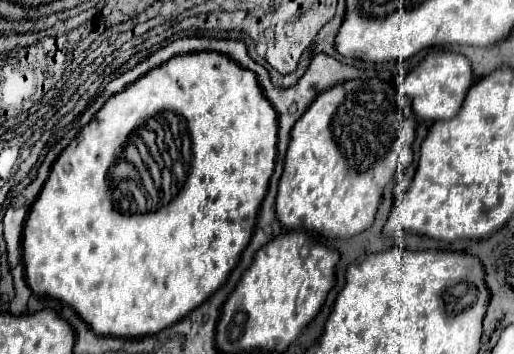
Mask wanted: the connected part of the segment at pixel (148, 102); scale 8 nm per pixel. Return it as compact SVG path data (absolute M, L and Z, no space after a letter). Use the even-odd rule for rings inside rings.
M193 52L173 56L169 62L153 68L153 72L141 76L137 82L127 86L127 90L111 96L105 106L95 114L95 118L69 142L69 146L59 154L59 158L51 166L51 174L41 188L41 194L31 204L31 210L25 218L23 226L23 264L25 278L33 294L53 296L57 300L73 306L81 318L101 336L121 336L121 338L139 338L161 332L171 324L179 322L191 310L201 306L229 276L229 272L239 262L241 252L251 240L259 206L269 186L269 178L273 174L277 152L277 112L269 106L269 100L261 94L259 82L251 70L237 66L229 56L217 52ZM135 128L147 128L153 132L153 178L141 178L141 184L133 180L117 180L115 166L121 156L129 134Z

